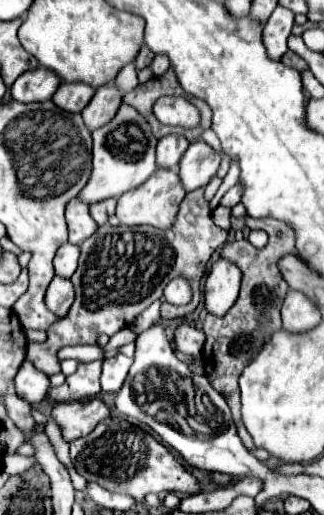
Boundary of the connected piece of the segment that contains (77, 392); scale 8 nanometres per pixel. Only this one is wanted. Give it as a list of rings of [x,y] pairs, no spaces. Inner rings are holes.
[[[95,360],[89,364],[81,362],[77,372],[67,376],[63,386],[53,388],[49,396],[55,402],[73,402],[73,400],[83,400],[83,398],[93,398],[95,394],[101,392],[99,376],[101,376],[101,360]]]

